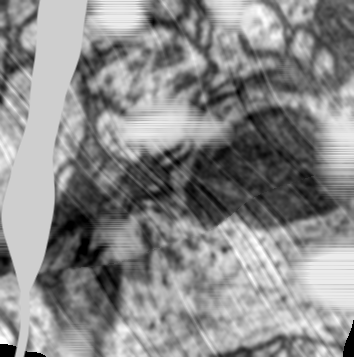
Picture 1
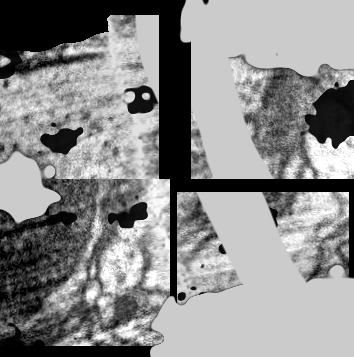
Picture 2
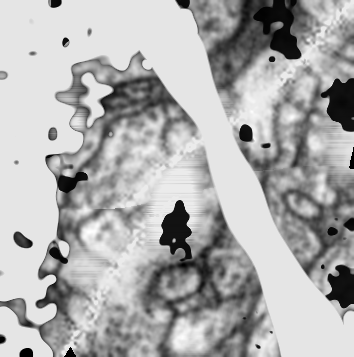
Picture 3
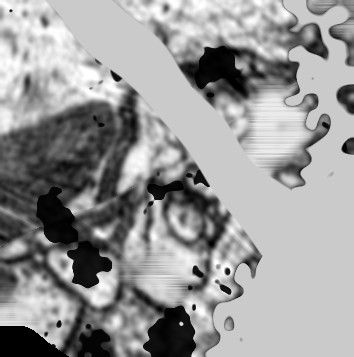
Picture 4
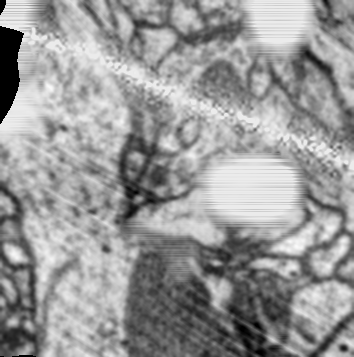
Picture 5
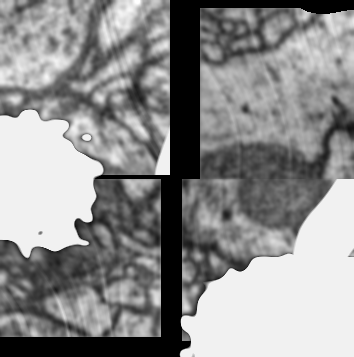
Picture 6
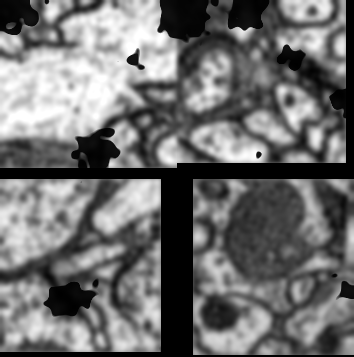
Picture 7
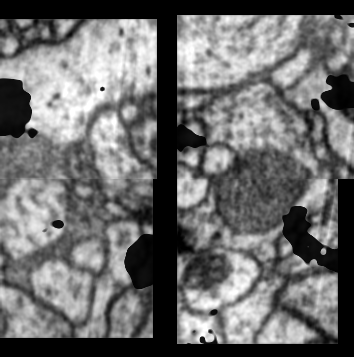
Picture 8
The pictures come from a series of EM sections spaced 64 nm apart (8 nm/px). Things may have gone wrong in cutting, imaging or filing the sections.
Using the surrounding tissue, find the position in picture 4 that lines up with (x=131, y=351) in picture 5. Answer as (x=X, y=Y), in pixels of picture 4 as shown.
(x=5, y=135)

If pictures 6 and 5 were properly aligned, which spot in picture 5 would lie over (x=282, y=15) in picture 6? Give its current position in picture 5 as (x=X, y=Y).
(x=7, y=234)

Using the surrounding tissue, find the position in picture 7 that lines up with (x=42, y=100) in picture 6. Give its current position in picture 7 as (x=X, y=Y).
(x=11, y=286)

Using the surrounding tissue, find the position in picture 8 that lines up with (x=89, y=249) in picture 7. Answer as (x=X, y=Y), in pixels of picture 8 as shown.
(x=309, y=50)

